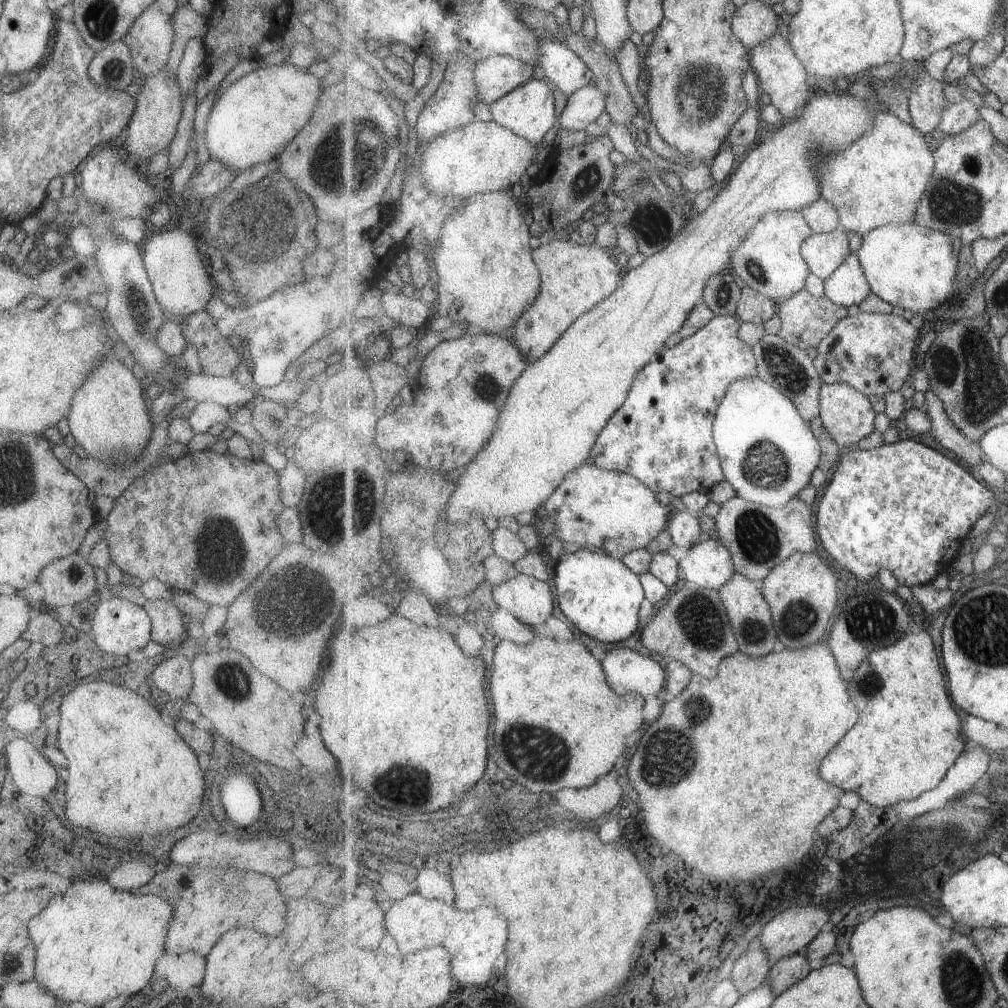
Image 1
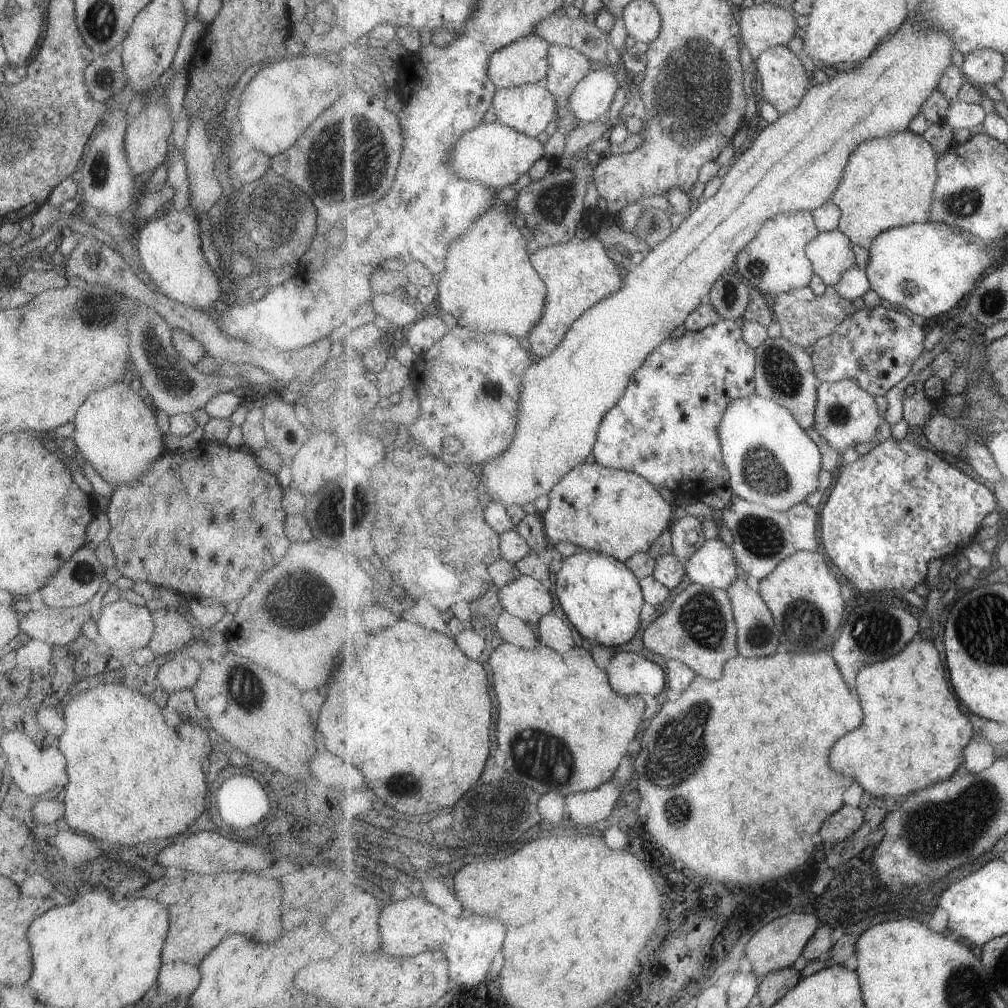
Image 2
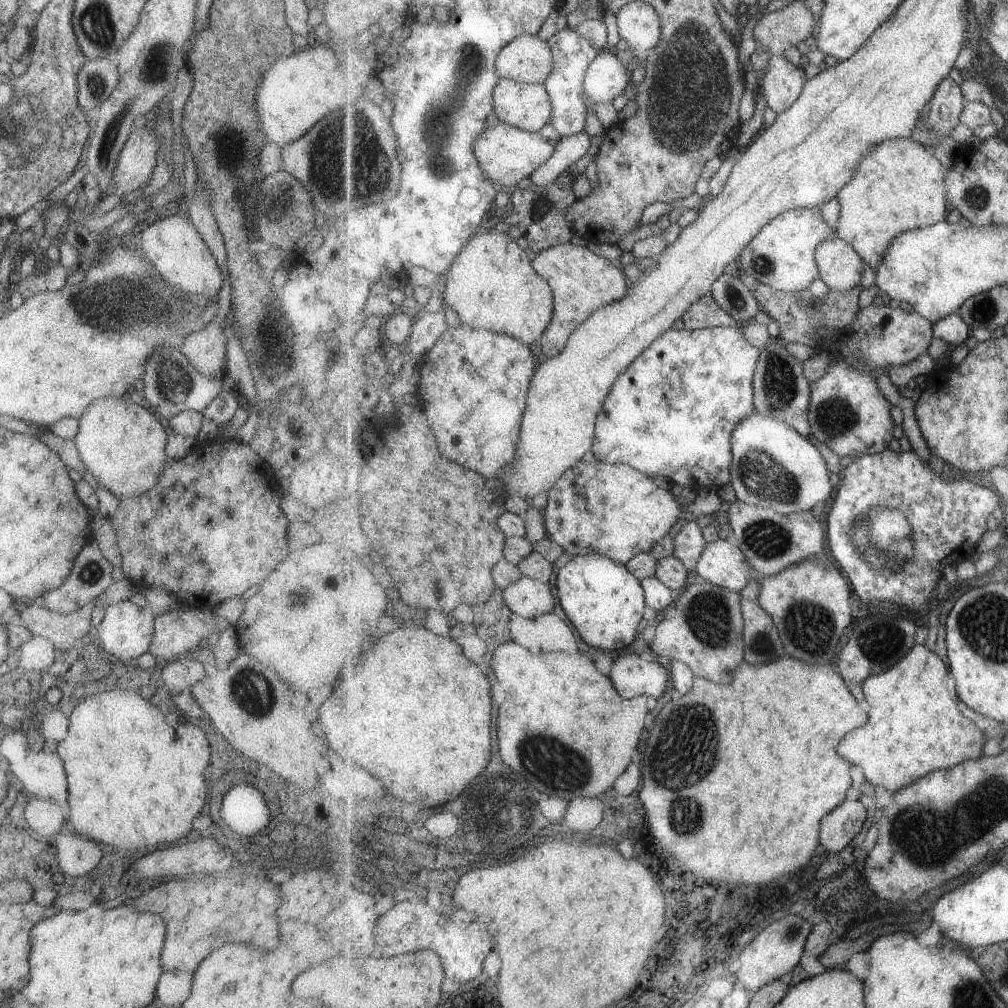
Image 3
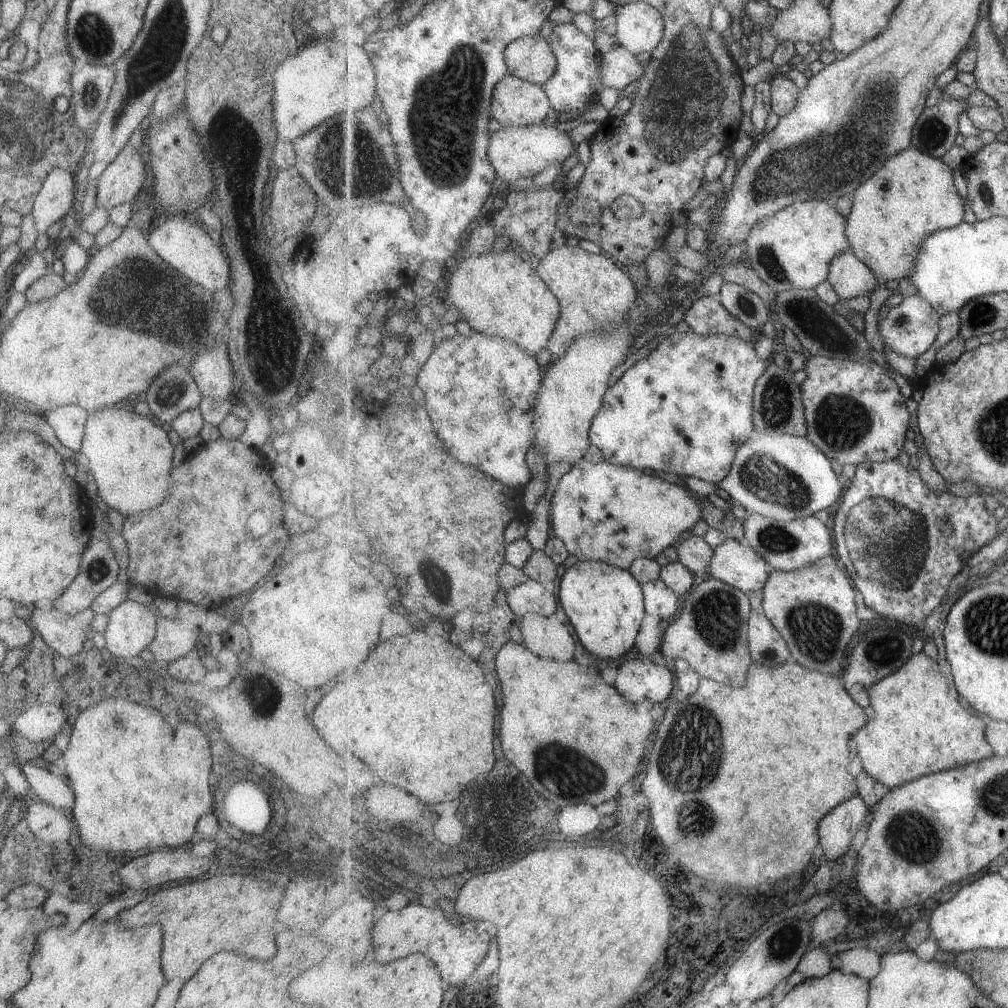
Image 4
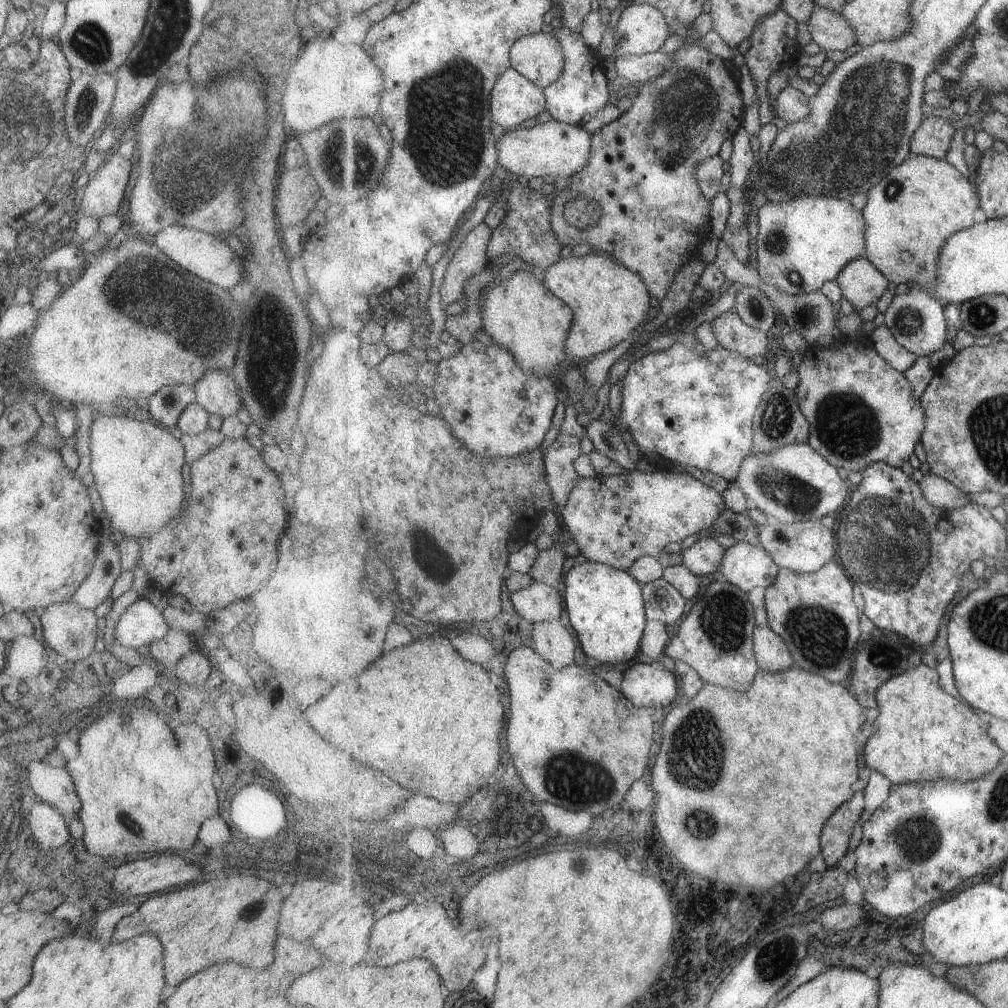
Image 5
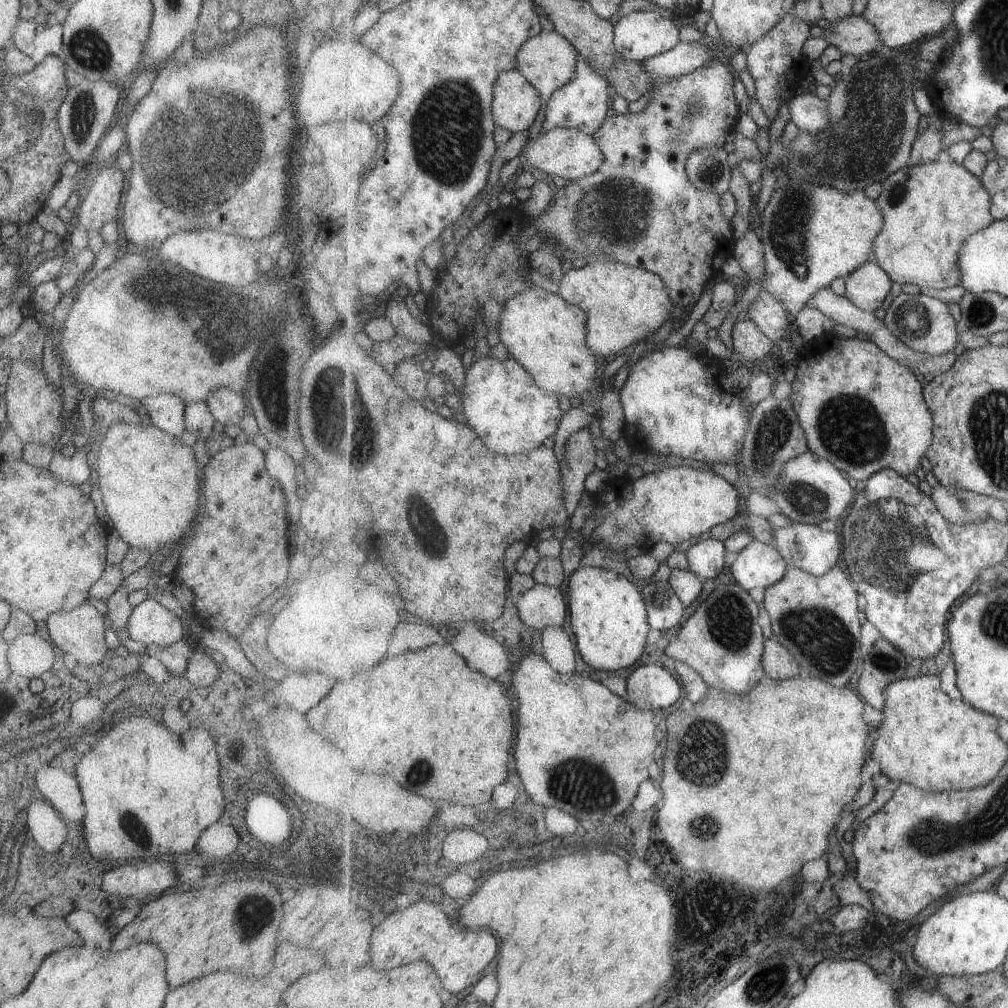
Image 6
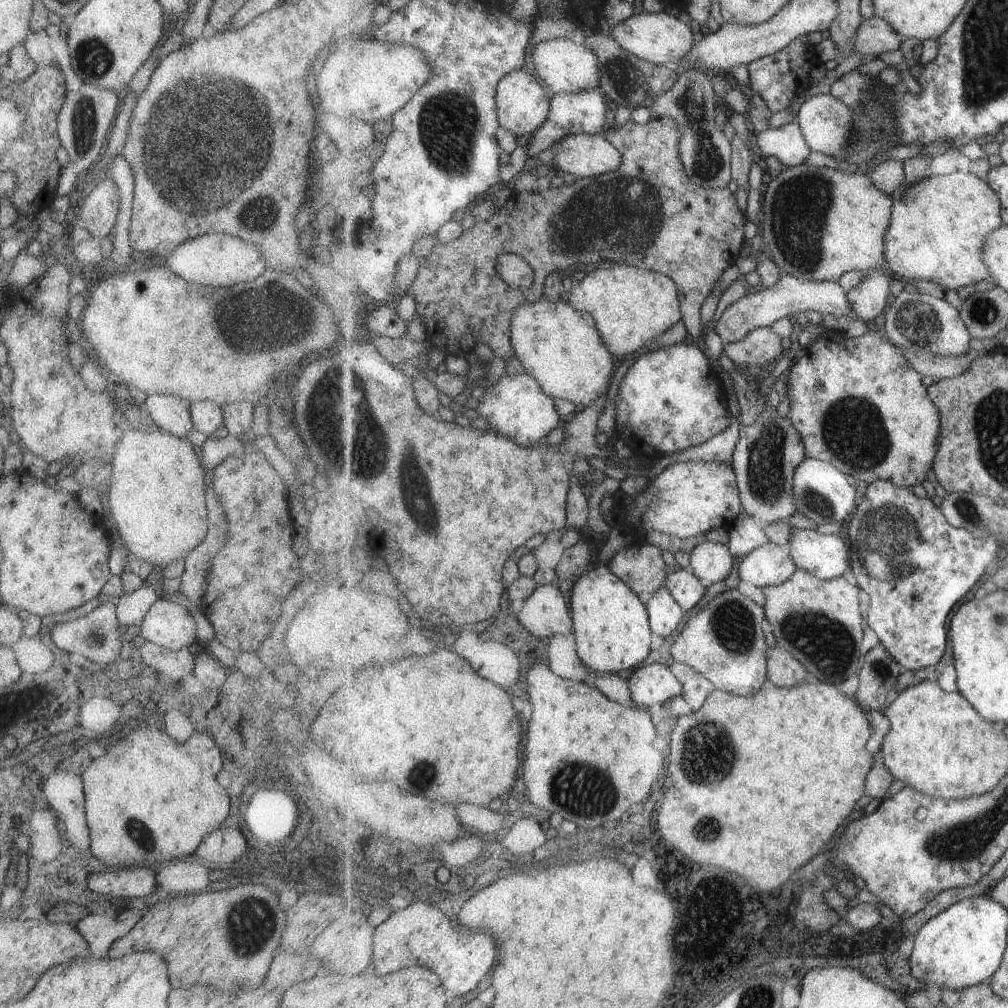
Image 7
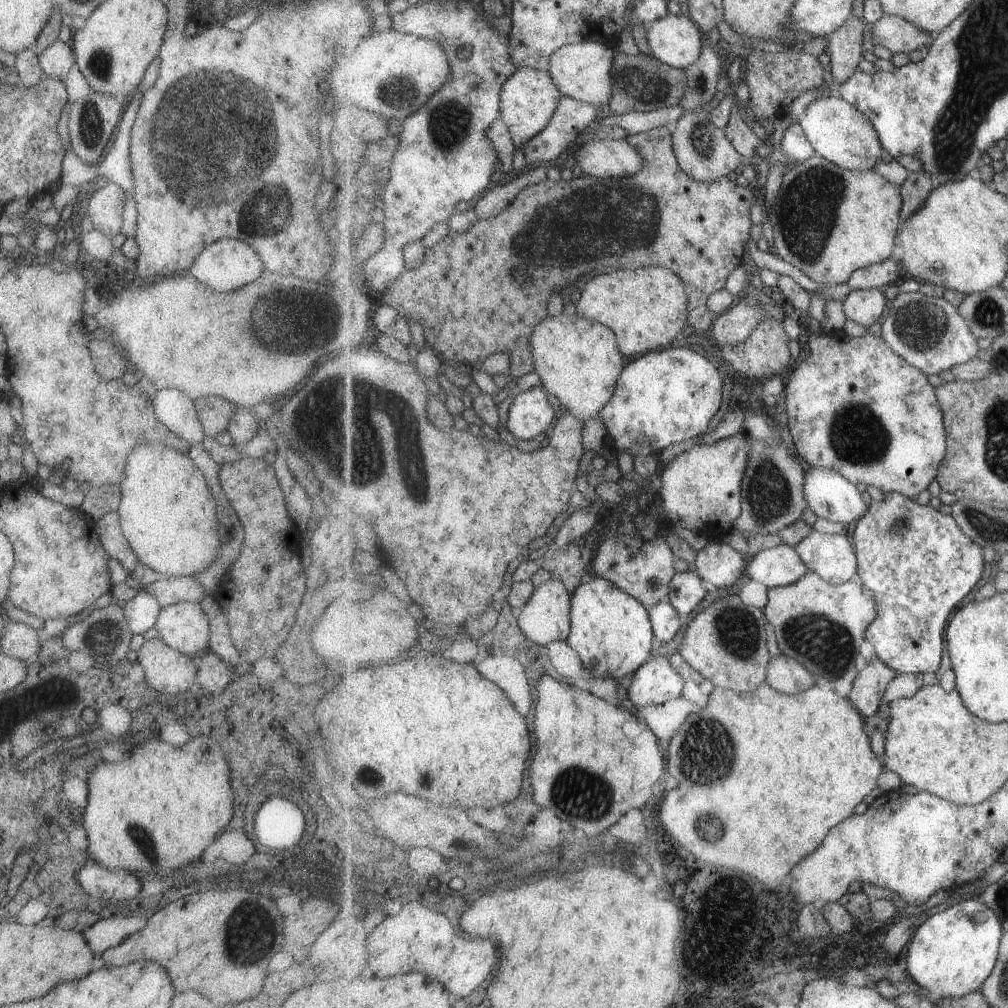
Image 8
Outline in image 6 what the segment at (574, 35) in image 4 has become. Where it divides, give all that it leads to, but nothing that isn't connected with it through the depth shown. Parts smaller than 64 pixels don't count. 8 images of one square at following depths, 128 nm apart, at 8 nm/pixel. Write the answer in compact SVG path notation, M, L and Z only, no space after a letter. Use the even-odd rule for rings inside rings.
M583 55L579 56L578 73L573 82L567 86L558 88L547 103L545 120L542 124L543 131L555 130L555 128L574 128L582 130L588 135L599 132L599 128L605 124L612 113L611 100L613 97L610 82L599 74L598 70Z

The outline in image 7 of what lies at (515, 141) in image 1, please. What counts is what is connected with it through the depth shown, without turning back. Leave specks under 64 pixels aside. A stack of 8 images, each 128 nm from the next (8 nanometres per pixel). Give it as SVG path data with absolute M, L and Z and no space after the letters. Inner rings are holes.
M581 133L562 139L553 160L556 161L556 170L559 174L568 172L579 179L593 178L619 170L619 166L623 166L623 152L604 133Z

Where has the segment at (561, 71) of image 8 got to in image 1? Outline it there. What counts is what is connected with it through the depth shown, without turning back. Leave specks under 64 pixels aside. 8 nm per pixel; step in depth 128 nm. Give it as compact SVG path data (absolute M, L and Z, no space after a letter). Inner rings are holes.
M501 54L478 61L475 80L482 95L481 102L490 106L518 86L529 82L533 76L532 67L519 58Z

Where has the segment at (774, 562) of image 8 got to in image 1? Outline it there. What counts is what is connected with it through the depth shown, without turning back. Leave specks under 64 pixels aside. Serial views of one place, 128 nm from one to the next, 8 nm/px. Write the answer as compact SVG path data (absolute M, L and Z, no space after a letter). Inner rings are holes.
M703 538L680 560L680 576L706 589L720 591L735 573L734 554L719 538Z

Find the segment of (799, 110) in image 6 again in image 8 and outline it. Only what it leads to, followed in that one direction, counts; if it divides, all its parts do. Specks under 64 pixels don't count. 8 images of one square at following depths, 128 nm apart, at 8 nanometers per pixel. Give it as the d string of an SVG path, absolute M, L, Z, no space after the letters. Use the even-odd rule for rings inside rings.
M829 95L812 101L799 122L817 154L843 168L869 172L875 170L875 166L881 161L886 161L881 156L881 150L884 148L882 139L879 138L879 132L875 130L870 116L863 114L857 106L853 106L843 97L835 98Z

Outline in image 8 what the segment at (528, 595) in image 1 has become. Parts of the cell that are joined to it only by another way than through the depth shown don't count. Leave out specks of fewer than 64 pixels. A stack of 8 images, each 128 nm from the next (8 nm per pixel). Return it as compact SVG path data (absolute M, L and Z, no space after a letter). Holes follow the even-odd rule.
M551 579L536 587L518 616L518 623L530 641L546 646L554 640L568 640L572 631L572 594L564 582Z

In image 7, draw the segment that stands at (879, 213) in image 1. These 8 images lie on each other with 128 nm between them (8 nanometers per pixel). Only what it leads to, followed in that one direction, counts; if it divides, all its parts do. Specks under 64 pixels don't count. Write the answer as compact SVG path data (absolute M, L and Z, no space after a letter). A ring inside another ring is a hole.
M956 171L947 176L930 175L914 185L901 184L891 196L893 218L885 238L888 272L905 282L917 280L935 282L947 289L959 288L982 280L989 280L990 271L982 260L986 237L1002 222L1002 202L998 192L979 176Z

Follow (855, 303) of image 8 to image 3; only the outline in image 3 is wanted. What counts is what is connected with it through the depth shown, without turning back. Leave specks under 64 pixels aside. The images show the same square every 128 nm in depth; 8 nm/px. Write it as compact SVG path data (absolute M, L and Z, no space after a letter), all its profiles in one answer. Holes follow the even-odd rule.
M841 237L818 246L817 259L821 278L831 290L849 292L861 284L863 278L862 256Z

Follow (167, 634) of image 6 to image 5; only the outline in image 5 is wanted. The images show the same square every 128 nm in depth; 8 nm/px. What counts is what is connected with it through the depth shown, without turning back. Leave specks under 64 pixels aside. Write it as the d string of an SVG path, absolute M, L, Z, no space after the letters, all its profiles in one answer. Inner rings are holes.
M138 598L123 612L114 628L114 639L123 648L137 649L163 638L169 626L147 598Z

